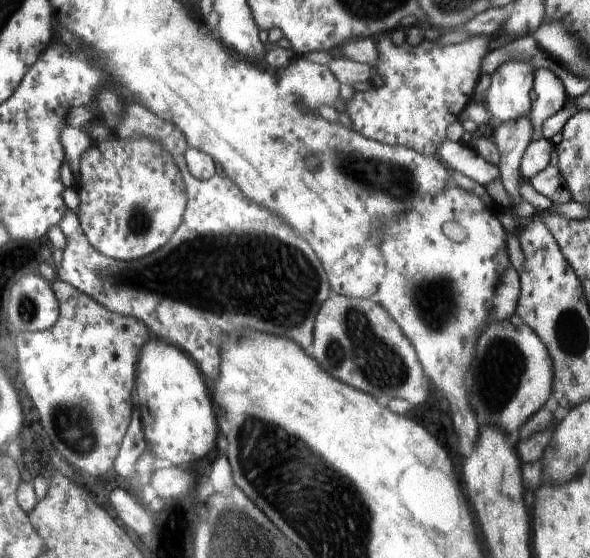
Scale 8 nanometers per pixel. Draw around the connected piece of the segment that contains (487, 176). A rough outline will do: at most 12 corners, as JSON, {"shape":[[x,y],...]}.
{"shape":[[444,141],[437,157],[484,188],[500,176],[464,142]]}

